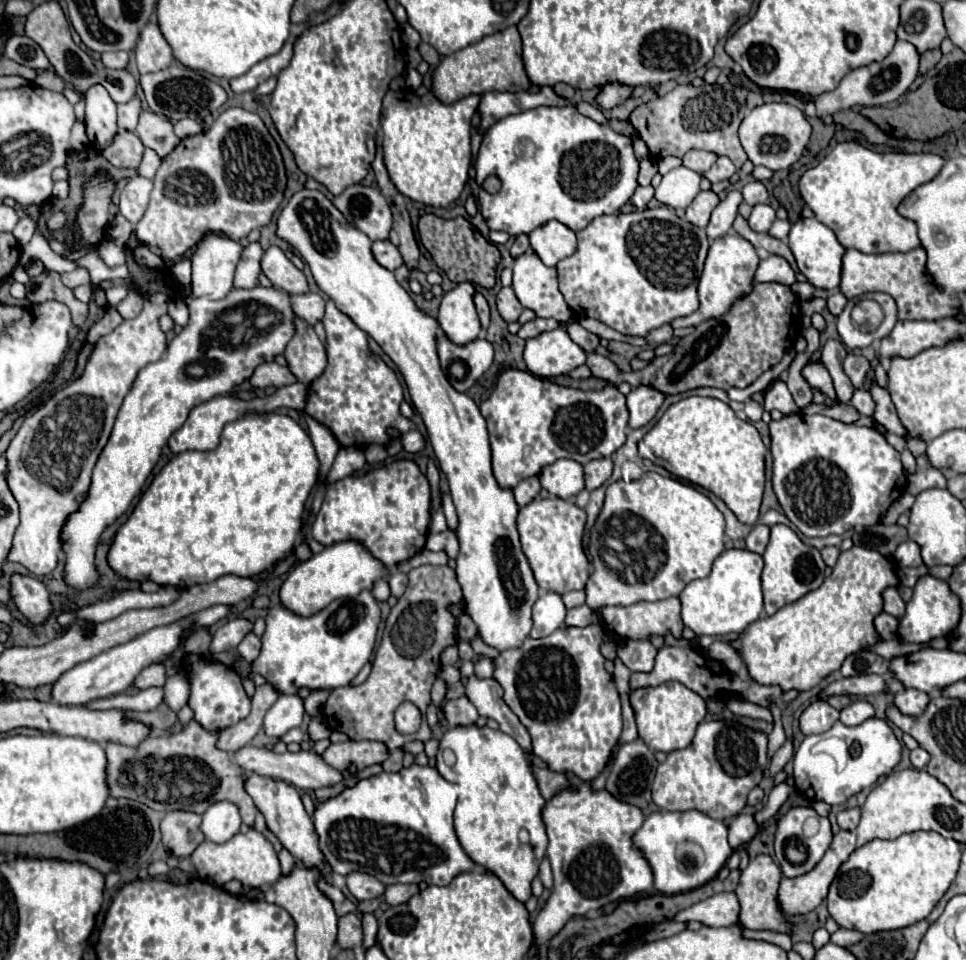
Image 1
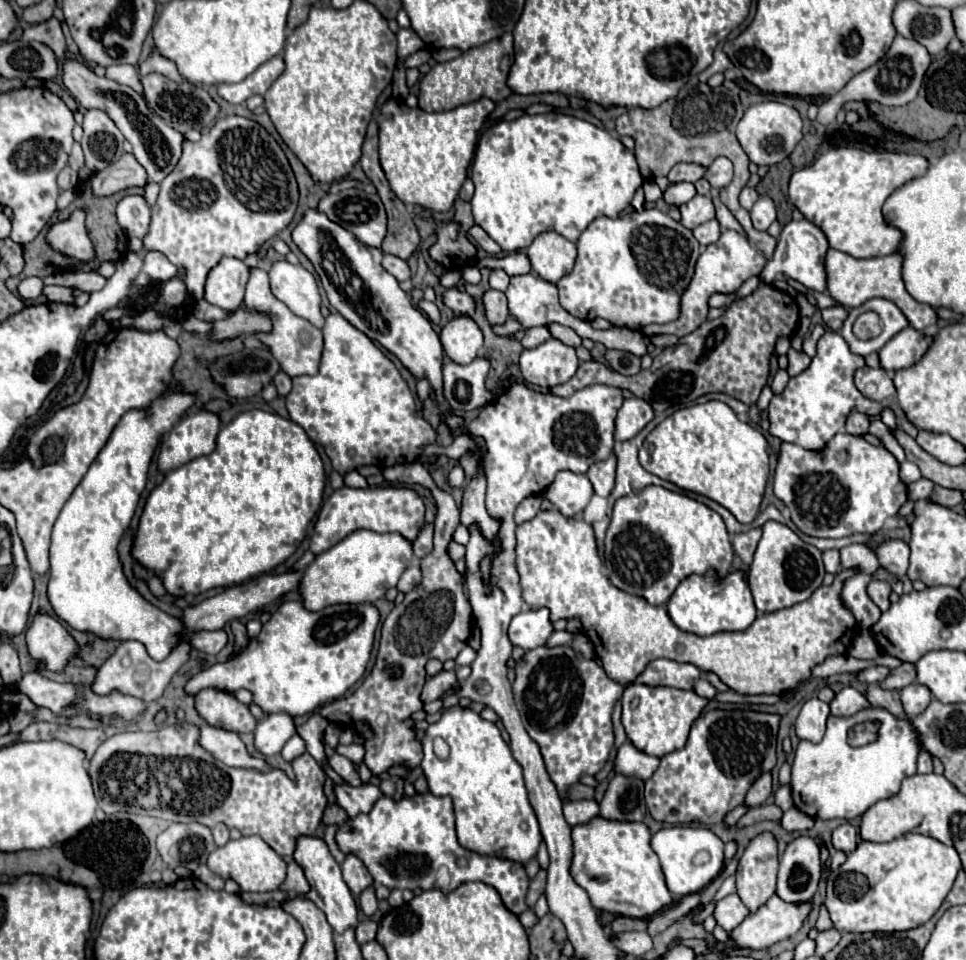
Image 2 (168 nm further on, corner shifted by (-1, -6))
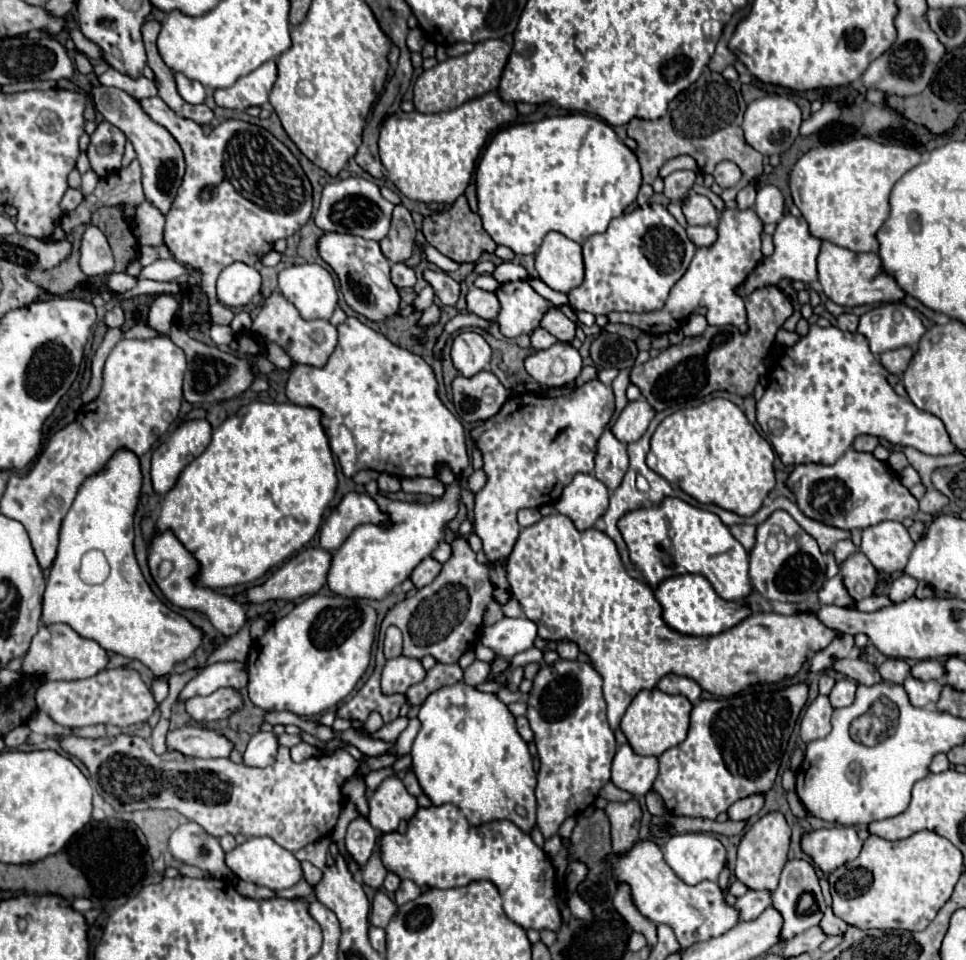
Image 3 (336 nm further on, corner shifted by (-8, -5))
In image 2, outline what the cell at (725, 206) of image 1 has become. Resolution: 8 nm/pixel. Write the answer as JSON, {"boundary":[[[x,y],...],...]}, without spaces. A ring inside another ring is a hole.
{"boundary":[[[718,220],[704,222],[702,226],[694,228],[694,230],[692,230],[692,234],[694,234],[694,238],[696,238],[702,246],[714,244],[714,242],[720,238],[720,224],[718,224]]]}

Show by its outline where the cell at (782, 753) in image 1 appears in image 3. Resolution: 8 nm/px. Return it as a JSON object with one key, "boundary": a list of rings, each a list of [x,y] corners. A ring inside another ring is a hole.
{"boundary":[[[755,793],[755,795],[749,795],[737,803],[733,803],[727,811],[729,819],[733,821],[741,821],[741,819],[751,819],[755,813],[759,813],[765,805],[765,795],[763,793]]]}

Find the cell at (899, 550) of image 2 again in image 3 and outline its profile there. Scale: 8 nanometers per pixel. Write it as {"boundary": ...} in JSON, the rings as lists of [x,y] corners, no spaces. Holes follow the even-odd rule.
{"boundary":[[[883,521],[863,531],[861,551],[869,557],[873,567],[881,573],[905,571],[913,549],[907,529],[899,521]]]}

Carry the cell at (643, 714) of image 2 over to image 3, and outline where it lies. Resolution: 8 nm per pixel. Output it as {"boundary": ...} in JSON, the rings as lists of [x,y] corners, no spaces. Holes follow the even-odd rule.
{"boundary":[[[645,689],[635,695],[631,705],[627,707],[627,713],[621,721],[621,731],[625,733],[629,745],[637,755],[653,755],[659,757],[667,749],[679,745],[685,741],[689,731],[689,713],[693,705],[687,697],[681,695],[667,695],[659,689]]]}

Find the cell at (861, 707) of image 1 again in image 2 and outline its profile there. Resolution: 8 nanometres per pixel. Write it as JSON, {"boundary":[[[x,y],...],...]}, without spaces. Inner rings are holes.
{"boundary":[[[846,686],[840,692],[834,694],[832,702],[830,702],[830,714],[832,716],[852,716],[858,710],[866,708],[870,702],[866,702],[864,694],[860,694],[856,688]]]}

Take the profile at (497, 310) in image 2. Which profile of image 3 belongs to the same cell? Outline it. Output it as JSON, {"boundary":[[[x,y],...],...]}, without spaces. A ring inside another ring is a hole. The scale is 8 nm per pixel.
{"boundary":[[[471,287],[467,293],[467,309],[483,319],[497,319],[497,313],[501,311],[501,303],[497,301],[495,293]]]}

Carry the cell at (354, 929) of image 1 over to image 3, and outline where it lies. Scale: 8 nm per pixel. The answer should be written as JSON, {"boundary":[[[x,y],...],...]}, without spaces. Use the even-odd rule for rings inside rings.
{"boundary":[[[377,893],[375,901],[373,901],[373,911],[371,911],[371,925],[375,927],[387,927],[387,923],[391,921],[391,917],[395,915],[397,905],[385,895],[385,893]]]}

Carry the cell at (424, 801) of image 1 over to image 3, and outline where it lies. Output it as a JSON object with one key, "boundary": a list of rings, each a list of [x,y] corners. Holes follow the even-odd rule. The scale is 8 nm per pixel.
{"boundary":[[[431,805],[419,807],[417,813],[409,819],[407,833],[383,833],[379,841],[379,855],[383,867],[389,873],[395,873],[399,879],[409,879],[419,887],[435,887],[435,889],[449,889],[449,887],[463,887],[473,881],[491,881],[497,889],[501,899],[507,903],[505,915],[521,925],[523,929],[553,929],[557,931],[563,923],[561,913],[555,903],[555,871],[549,857],[533,843],[533,839],[523,833],[511,821],[491,821],[479,827],[471,827],[467,819],[461,815],[457,805]]]}

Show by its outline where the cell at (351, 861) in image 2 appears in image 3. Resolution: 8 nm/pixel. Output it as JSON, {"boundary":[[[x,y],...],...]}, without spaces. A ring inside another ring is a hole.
{"boundary":[[[357,817],[355,821],[349,823],[345,847],[353,857],[353,861],[359,865],[359,869],[363,869],[377,847],[377,831],[369,825],[365,817]]]}

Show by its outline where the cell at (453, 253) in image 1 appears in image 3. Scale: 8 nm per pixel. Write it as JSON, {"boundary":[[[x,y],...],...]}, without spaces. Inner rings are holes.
{"boundary":[[[459,197],[449,211],[435,213],[431,217],[425,217],[425,221],[423,221],[423,233],[425,233],[427,241],[429,241],[429,245],[437,247],[449,259],[459,261],[459,263],[467,263],[467,261],[473,261],[475,263],[479,259],[479,255],[483,251],[487,251],[487,247],[485,247],[487,235],[481,237],[481,233],[483,233],[481,229],[483,227],[477,225],[477,223],[479,223],[477,221],[477,215],[473,215],[471,207],[467,205],[467,199],[465,197]],[[475,229],[479,229],[479,231],[475,231]]]}

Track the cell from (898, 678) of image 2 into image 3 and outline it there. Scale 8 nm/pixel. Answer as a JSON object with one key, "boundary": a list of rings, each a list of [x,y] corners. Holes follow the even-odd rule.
{"boundary":[[[925,659],[925,661],[919,661],[911,667],[911,675],[921,679],[921,681],[929,681],[929,679],[935,679],[935,681],[941,681],[943,683],[943,675],[945,675],[945,667],[941,661],[937,659]]]}

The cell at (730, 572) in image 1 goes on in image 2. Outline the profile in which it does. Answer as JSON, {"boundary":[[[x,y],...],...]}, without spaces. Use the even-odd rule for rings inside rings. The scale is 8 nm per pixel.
{"boundary":[[[712,572],[706,576],[692,574],[684,578],[666,604],[670,620],[684,632],[696,636],[712,636],[716,632],[736,632],[746,630],[756,620],[756,606],[746,586],[746,576],[742,572],[730,572],[726,578],[716,578]]]}

